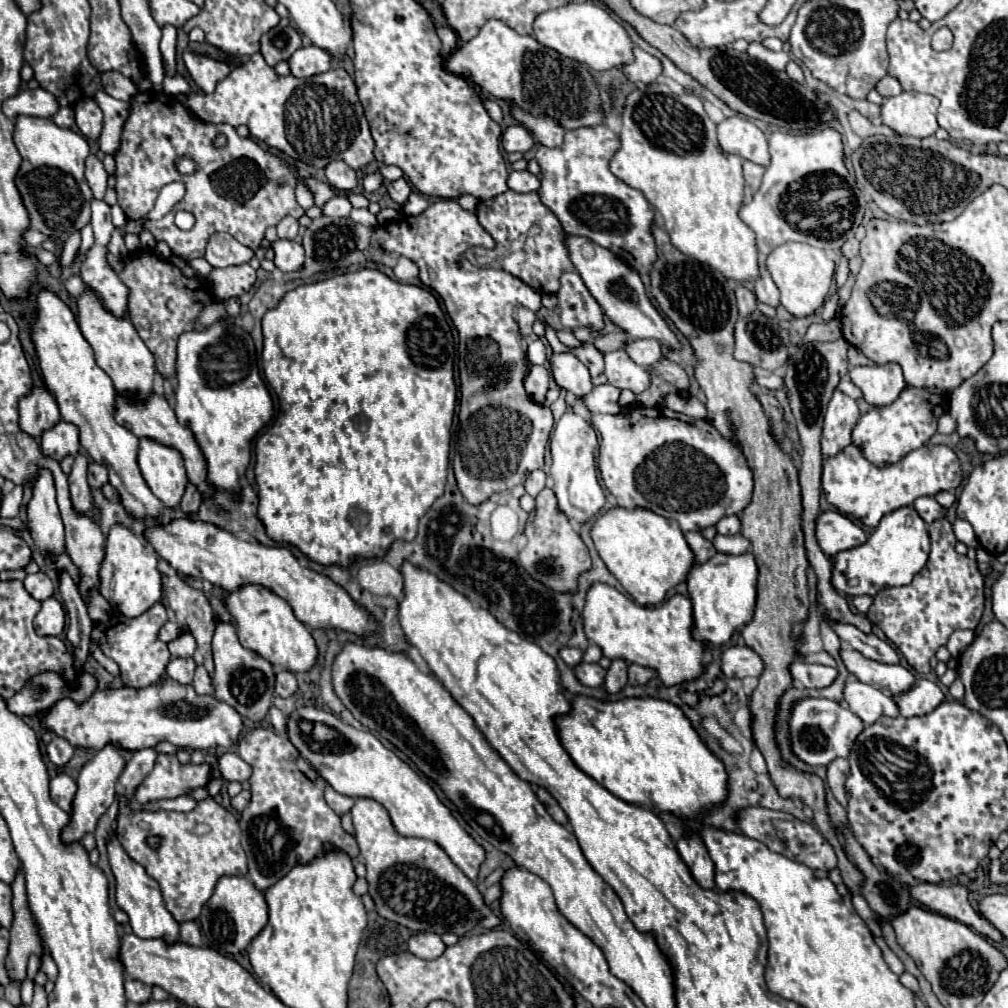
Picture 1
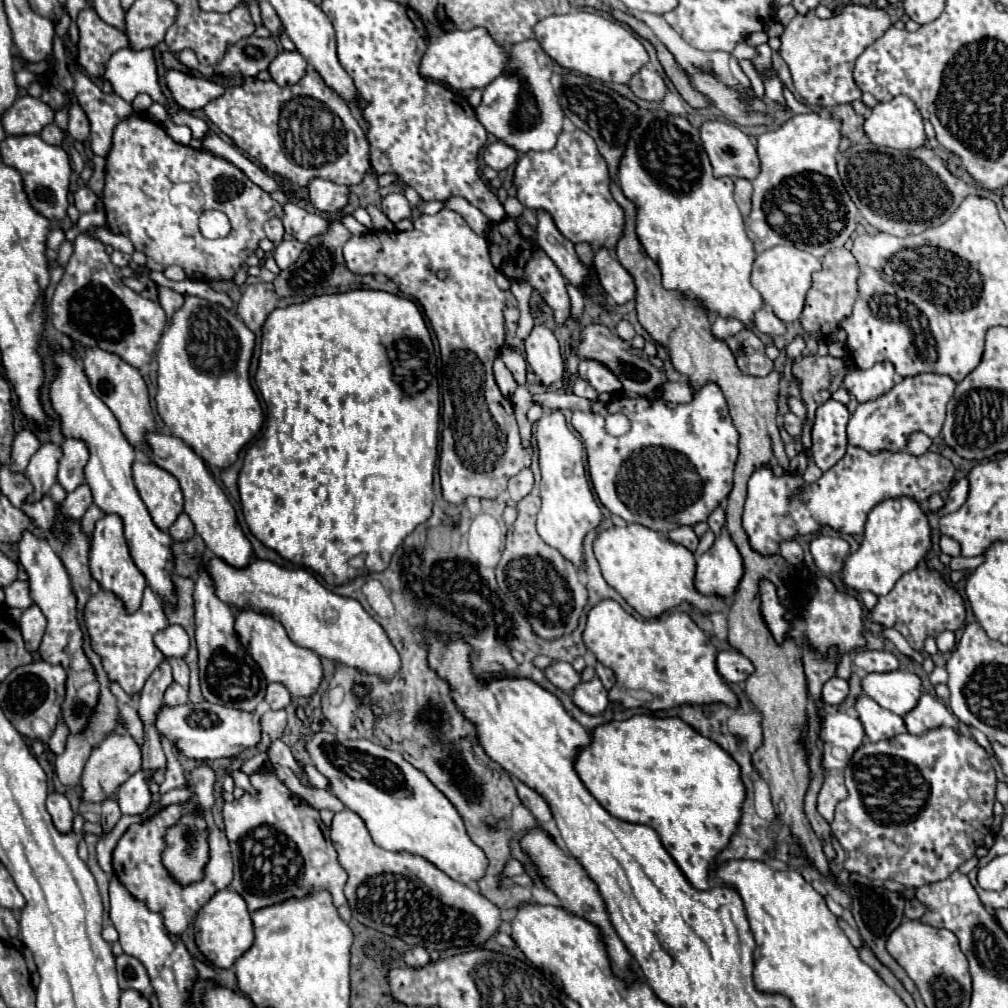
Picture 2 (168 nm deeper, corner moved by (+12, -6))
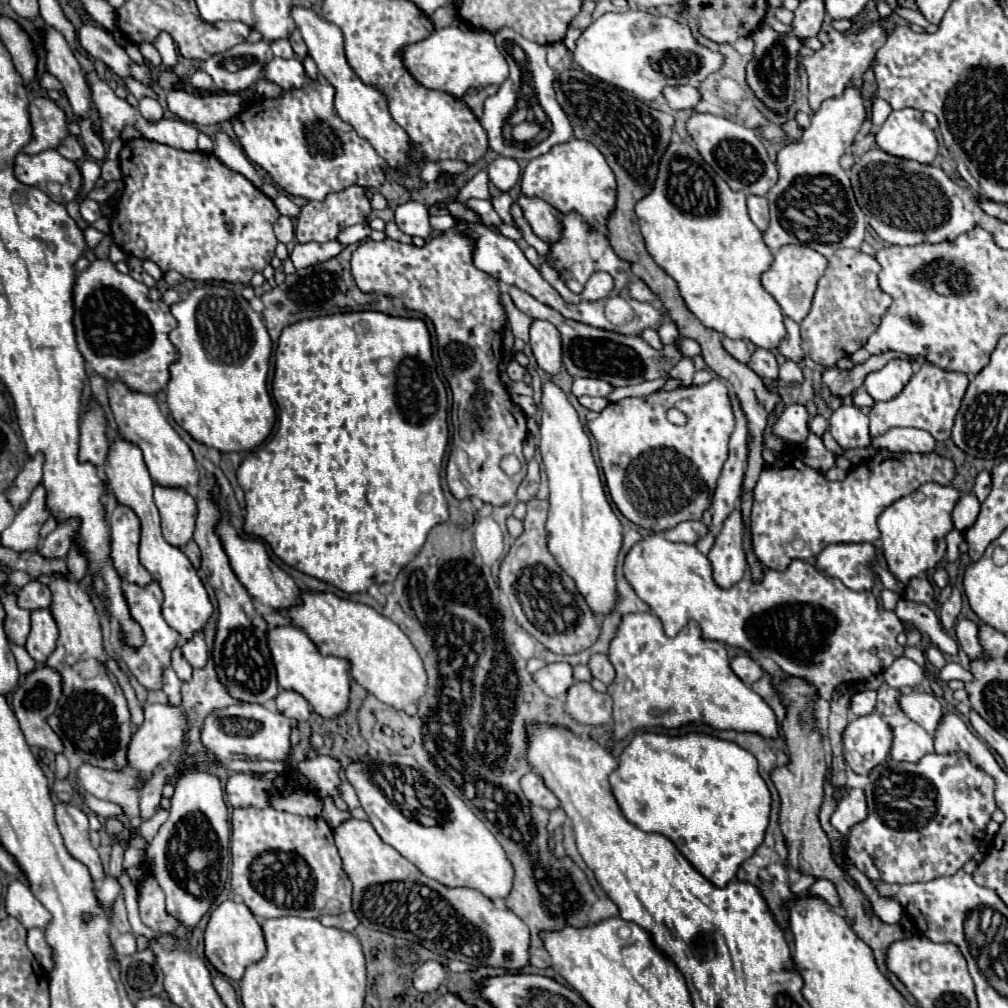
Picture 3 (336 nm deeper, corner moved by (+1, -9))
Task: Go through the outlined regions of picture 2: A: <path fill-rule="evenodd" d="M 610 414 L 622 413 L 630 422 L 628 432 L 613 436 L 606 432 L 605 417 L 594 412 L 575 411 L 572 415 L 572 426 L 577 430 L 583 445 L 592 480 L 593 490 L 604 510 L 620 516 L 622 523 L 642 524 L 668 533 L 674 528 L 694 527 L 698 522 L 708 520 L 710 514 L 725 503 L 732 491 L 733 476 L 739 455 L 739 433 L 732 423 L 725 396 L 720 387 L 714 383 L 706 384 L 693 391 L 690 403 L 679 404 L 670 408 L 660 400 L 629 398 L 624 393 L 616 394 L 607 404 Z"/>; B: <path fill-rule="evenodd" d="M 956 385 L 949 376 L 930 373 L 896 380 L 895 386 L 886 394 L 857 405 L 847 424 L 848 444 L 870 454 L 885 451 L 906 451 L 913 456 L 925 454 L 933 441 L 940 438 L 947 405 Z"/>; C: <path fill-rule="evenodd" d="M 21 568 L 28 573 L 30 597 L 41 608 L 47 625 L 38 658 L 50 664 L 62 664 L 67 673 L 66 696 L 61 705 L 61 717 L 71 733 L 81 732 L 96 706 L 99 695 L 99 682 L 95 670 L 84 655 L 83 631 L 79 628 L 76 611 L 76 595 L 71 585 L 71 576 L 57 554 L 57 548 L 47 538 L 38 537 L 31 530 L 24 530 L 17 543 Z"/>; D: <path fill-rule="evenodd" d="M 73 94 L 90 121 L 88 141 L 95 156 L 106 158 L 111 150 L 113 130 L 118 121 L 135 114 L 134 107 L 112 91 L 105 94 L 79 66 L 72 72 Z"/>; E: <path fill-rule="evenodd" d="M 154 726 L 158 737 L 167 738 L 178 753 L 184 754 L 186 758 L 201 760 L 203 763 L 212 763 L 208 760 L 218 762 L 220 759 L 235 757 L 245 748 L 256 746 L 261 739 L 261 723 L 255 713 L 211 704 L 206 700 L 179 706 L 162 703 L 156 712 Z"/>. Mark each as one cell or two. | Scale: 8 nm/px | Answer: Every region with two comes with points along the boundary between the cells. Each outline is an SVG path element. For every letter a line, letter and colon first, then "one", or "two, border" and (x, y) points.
A: one
B: two, border (934, 439), (926, 433), (916, 431), (909, 438), (905, 450)
C: one
D: one
E: one

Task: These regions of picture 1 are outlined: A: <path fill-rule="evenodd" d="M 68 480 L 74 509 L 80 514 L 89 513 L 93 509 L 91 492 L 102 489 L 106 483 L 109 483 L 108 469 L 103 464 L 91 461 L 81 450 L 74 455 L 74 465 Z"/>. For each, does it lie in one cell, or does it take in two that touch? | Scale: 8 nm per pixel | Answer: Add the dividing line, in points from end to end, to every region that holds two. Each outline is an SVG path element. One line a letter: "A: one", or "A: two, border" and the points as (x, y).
A: two, border (90, 460), (87, 465), (86, 481), (93, 490)

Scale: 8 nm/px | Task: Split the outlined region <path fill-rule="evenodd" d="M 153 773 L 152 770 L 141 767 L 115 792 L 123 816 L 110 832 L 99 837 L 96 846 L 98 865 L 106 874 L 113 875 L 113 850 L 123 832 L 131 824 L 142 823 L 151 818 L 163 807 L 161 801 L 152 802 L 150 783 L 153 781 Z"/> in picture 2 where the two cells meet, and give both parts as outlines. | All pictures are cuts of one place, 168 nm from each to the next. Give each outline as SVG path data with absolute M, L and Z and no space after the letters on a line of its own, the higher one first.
M141 767L115 792L123 815L140 814L148 809L153 795L150 792L153 773L152 770Z
M161 801L151 802L148 809L140 814L123 815L110 832L102 834L99 837L96 846L97 860L98 865L102 870L106 871L106 874L113 875L113 850L119 838L122 837L123 832L130 827L131 824L142 823L151 818L152 815L157 814L162 807Z

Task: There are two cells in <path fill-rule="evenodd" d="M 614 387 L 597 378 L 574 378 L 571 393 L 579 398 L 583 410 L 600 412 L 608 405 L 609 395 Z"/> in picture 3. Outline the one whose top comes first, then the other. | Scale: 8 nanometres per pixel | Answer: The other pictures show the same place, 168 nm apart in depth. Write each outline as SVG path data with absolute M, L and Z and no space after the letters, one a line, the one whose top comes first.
M574 378L572 380L571 393L577 398L584 396L607 398L614 387L597 378Z
M584 396L578 399L583 410L600 412L608 405L609 400L605 397Z

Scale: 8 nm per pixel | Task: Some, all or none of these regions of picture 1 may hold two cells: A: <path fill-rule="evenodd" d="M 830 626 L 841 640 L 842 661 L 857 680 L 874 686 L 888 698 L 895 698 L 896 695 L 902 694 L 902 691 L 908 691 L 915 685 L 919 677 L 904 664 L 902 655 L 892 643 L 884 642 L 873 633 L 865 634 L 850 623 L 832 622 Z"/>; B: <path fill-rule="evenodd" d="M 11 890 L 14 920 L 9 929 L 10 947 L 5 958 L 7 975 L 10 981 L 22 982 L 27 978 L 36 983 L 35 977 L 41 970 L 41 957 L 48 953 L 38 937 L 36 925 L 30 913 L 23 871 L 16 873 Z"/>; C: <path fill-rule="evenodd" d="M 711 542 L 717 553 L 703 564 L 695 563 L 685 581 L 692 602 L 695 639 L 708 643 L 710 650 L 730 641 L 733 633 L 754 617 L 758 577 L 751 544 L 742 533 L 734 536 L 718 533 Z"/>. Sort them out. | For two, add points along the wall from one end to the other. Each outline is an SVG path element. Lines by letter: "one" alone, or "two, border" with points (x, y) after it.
A: two, border (842, 644), (848, 644), (869, 659), (892, 664), (902, 662)
B: two, border (40, 957), (37, 954), (32, 954), (27, 959), (26, 977)
C: two, border (750, 551), (736, 554), (717, 552)

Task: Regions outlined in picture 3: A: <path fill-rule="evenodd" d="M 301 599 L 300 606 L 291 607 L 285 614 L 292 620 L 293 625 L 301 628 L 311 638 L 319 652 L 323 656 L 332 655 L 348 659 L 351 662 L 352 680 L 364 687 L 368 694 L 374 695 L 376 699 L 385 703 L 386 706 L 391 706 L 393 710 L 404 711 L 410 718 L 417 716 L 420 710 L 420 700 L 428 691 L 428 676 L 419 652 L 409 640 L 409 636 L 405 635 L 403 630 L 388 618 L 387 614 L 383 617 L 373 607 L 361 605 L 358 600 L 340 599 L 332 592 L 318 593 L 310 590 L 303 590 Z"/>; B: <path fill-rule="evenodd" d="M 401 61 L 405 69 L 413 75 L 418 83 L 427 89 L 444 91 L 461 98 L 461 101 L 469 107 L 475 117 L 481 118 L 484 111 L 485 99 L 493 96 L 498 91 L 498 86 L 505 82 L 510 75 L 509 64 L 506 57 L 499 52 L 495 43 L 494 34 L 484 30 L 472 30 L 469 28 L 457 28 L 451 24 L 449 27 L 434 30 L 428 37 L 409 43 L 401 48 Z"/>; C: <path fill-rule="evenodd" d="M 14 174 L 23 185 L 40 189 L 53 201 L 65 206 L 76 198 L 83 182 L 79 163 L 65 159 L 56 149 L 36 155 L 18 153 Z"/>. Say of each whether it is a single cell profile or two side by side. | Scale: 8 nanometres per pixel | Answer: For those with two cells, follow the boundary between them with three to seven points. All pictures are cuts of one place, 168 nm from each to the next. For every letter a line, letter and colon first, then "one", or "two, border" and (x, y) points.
A: one
B: two, border (497, 86), (489, 84), (466, 92), (460, 97)
C: one

